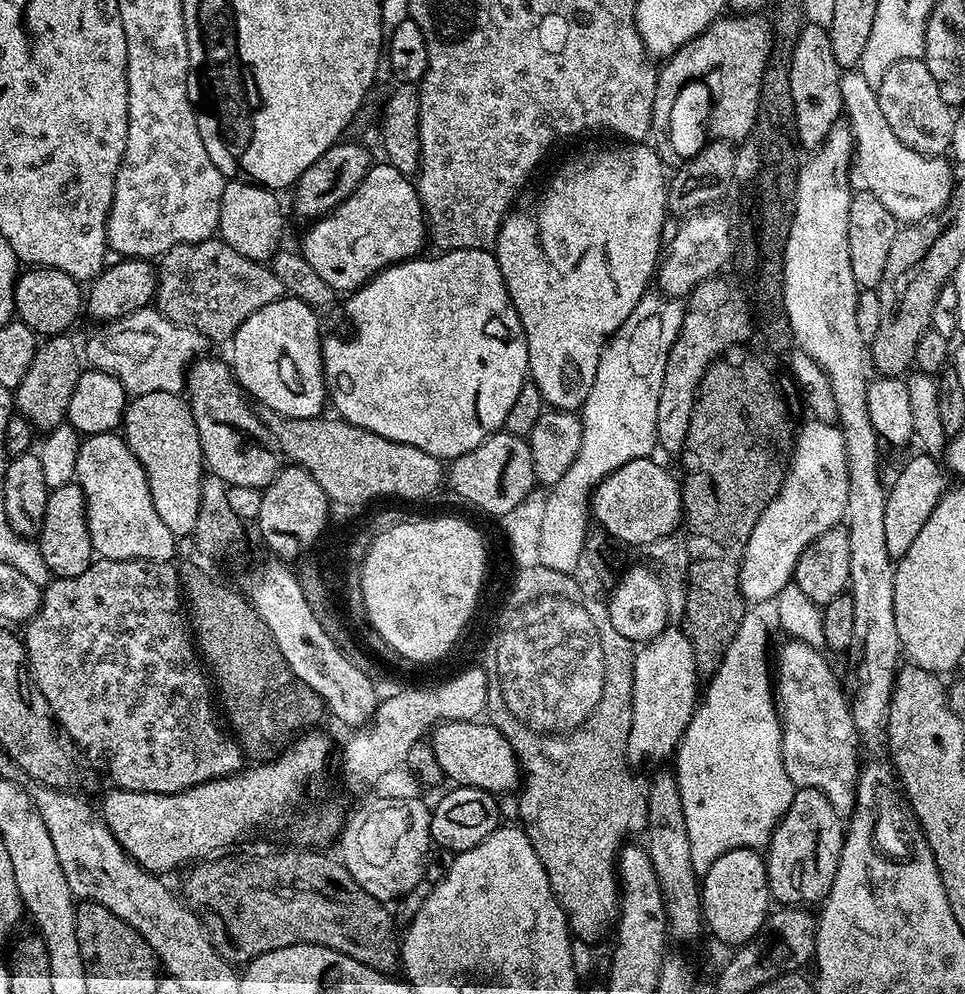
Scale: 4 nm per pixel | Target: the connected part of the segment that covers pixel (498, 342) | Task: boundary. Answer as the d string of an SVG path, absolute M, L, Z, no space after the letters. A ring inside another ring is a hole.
M454 248L432 255L436 256L425 255L423 258L392 264L351 293L345 299L348 301L344 304L344 312L352 323L352 332L356 337L353 340L325 339L322 344L322 365L326 396L331 407L332 404L336 407L335 415L339 419L362 430L370 430L382 438L418 446L418 450L426 450L426 454L451 462L456 457L474 450L474 446L481 444L493 432L503 429L506 414L510 414L510 406L514 406L514 398L518 398L518 390L522 390L522 386L529 379L528 343L524 337L520 315L512 305L508 287L502 278L502 270L491 251L483 248Z

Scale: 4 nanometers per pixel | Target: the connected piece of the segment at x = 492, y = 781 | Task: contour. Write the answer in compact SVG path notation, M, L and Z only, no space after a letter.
M475 719L437 723L430 732L430 745L443 775L448 780L452 779L453 785L501 794L515 793L521 783L520 763L516 760L514 750L491 722Z

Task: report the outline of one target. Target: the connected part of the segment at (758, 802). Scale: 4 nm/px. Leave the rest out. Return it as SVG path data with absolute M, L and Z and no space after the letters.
M745 611L744 617L740 619L740 625L736 628L731 640L724 645L724 654L720 657L720 663L715 672L711 673L708 689L703 689L698 700L698 707L692 713L688 725L684 730L684 736L680 739L680 745L676 747L674 761L674 775L678 782L678 790L682 798L682 814L686 814L686 834L690 834L690 862L697 874L708 871L708 867L716 861L719 856L741 846L751 846L757 850L767 849L768 840L772 837L772 831L776 829L781 817L786 814L790 802L796 793L796 785L790 782L786 774L786 766L782 762L782 746L780 745L780 717L776 715L776 701L774 699L774 680L770 675L770 656L768 652L768 628L758 611Z

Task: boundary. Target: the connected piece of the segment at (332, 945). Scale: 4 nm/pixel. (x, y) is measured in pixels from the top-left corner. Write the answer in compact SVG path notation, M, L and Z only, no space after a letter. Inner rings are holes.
M300 850L304 852L280 852L277 856L260 856L257 860L235 860L232 856L224 856L221 860L212 860L216 858L204 858L199 862L193 863L187 869L188 877L184 880L183 899L189 908L195 912L202 925L204 932L208 935L208 940L213 944L214 950L218 952L222 959L227 960L233 966L247 965L249 960L258 958L270 950L278 950L286 946L295 944L317 944L330 950L338 950L366 966L370 966L376 972L392 974L397 971L400 963L400 953L398 951L398 932L392 929L392 916L387 912L389 910L383 903L380 903L371 897L370 894L364 893L359 888L354 878L350 876L347 870L340 863L339 859L323 856L320 850Z

